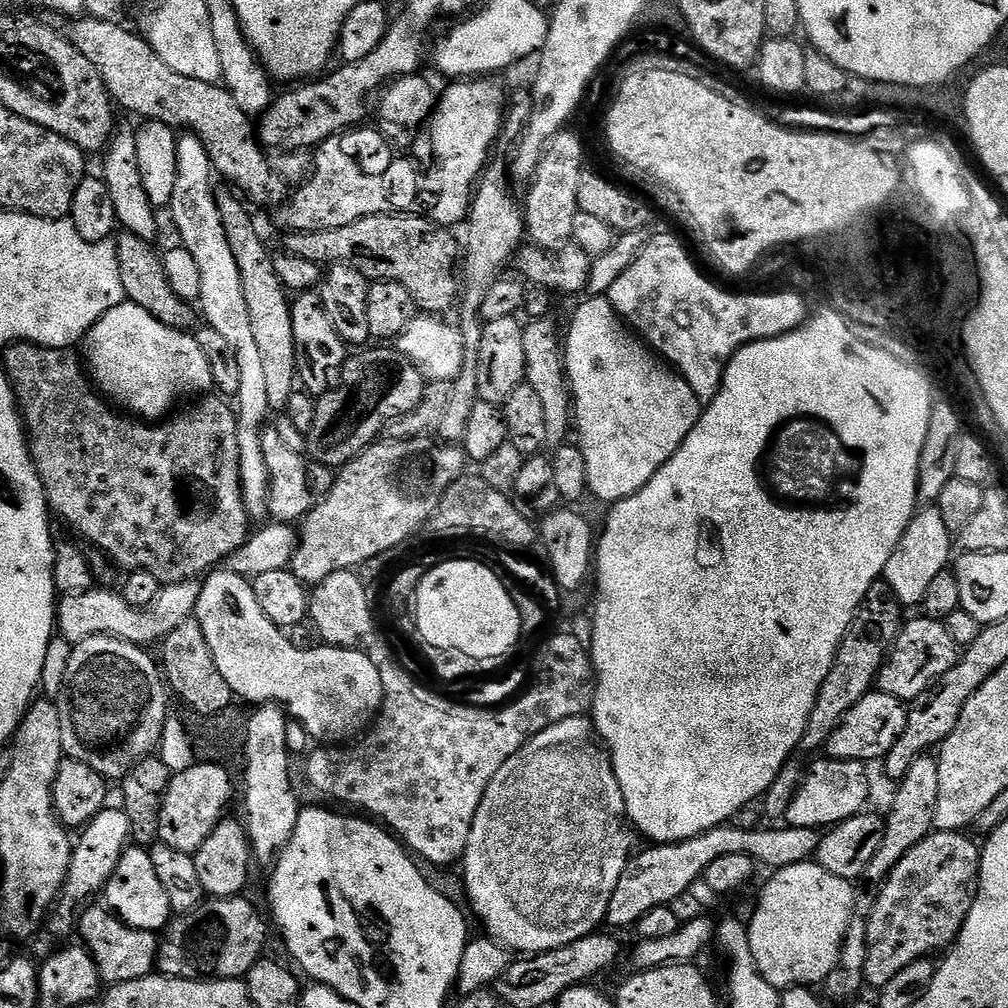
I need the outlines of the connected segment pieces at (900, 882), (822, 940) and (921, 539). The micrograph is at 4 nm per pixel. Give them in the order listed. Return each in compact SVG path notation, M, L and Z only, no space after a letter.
M934 830L922 842L918 842L918 846L914 846L914 850L910 850L910 854L906 854L906 858L898 862L898 866L894 866L887 880L879 885L872 913L868 916L868 957L864 967L864 982L869 989L884 988L886 982L890 982L894 974L906 970L910 962L931 957L933 955L931 952L943 953L956 943L956 938L970 914L970 906L980 891L981 851L981 845L975 844L963 831Z
M815 862L795 864L785 868L777 868L764 884L760 892L760 901L756 904L756 913L747 921L750 950L754 953L754 962L758 962L758 970L770 986L787 990L790 988L806 988L823 985L830 970L840 957L848 927L856 906L856 888L853 881L843 880L830 870L822 870Z
M924 506L912 517L912 521L906 526L894 554L890 554L890 562L886 562L884 575L882 577L885 584L890 586L890 590L895 594L896 601L905 609L923 605L926 598L926 590L930 587L932 579L937 574L942 574L949 567L953 559L952 544L954 548L954 534L946 526L945 519L942 518L939 507Z

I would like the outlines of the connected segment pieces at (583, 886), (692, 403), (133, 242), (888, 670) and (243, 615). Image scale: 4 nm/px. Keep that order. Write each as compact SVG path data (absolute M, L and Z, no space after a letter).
M587 715L575 716L574 718L566 718L566 722L558 722L554 726L550 726L546 730L542 730L542 734L535 736L526 746L522 746L522 750L518 750L518 754L514 754L502 766L502 770L498 770L498 774L494 774L494 782L490 782L490 786L486 790L486 794L482 798L482 802L478 806L478 814L474 814L474 822L470 830L470 838L468 845L462 857L462 865L464 864L464 888L468 891L468 900L472 903L472 908L476 911L476 916L480 920L484 920L484 928L491 939L496 940L499 944L504 944L512 949L516 954L535 954L537 952L549 952L550 950L558 950L570 946L570 942L578 942L578 938L588 936L597 931L606 921L606 910L610 906L610 894L614 894L614 886L618 886L618 878L622 874L622 870L626 870L630 859L630 851L628 852L628 828L630 832L630 824L626 819L624 810L624 795L618 786L618 778L614 774L614 766L612 758L608 755L603 743L598 739L598 733L594 727L593 721Z
M607 295L588 296L577 306L576 313L573 314L572 321L568 324L568 334L566 330L566 343L563 345L562 351L566 361L566 379L574 401L574 432L575 435L576 432L580 435L578 445L585 459L587 491L591 495L596 495L598 499L605 500L605 505L611 506L618 503L619 500L630 498L638 490L642 490L642 486L646 486L646 482L650 482L650 478L654 478L654 474L658 474L658 470L662 470L662 466L666 466L666 462L670 462L670 458L682 446L682 442L686 442L690 430L694 430L694 426L699 422L702 405L700 399L694 394L694 390L690 390L684 377L675 368L665 363L639 336L630 331L628 325L620 319L620 315L608 301Z
M121 231L115 237L114 243L118 260L118 274L122 278L125 297L131 303L142 306L142 310L154 314L154 318L158 318L158 322L162 322L166 326L181 330L191 329L193 327L193 305L189 301L180 298L171 289L163 268L161 253L159 251L156 253L152 249L153 245L151 243L125 231Z
M923 614L917 615L917 620L912 620L903 625L900 633L896 636L896 641L887 649L884 657L884 664L880 668L880 675L876 677L875 687L879 691L890 694L894 698L905 702L917 700L921 694L927 692L936 681L946 674L956 665L958 659L958 649L954 638L950 638L950 630L946 630L943 620L934 620Z
M231 570L209 571L200 586L194 618L202 626L210 654L214 654L214 662L237 701L245 700L251 706L275 704L283 708L291 719L297 720L310 733L313 741L324 746L343 745L359 737L375 721L384 703L379 663L375 659L372 661L367 651L355 648L295 648L284 637L287 635L282 629L274 626L274 622L262 614L262 606L258 606L258 598L254 598L249 577Z

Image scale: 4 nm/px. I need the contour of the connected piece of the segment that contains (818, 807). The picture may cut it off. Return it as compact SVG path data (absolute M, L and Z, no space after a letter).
M816 760L808 768L800 789L792 792L790 810L784 820L790 828L827 830L860 815L868 804L868 768L862 760Z

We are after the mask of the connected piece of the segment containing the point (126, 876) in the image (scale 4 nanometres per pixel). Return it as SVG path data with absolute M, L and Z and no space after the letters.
M129 846L124 849L124 853L118 858L118 866L114 866L114 874L104 886L102 899L105 900L103 903L108 911L114 913L123 924L143 932L163 933L174 916L170 898L166 898L166 889L158 879L154 862L150 862L148 848L144 846Z

